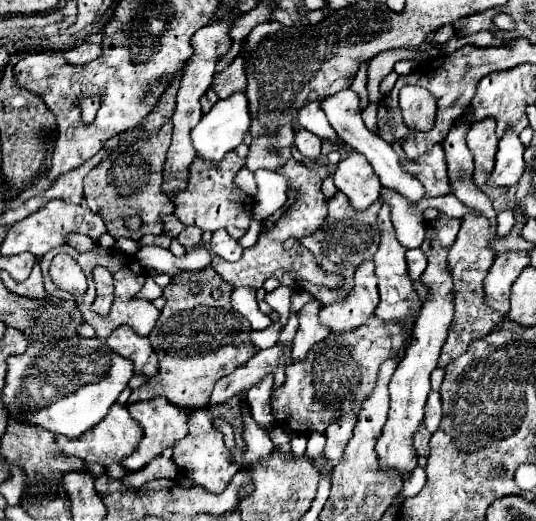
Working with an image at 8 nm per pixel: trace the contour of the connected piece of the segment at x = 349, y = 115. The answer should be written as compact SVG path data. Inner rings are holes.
M342 90L342 92L334 94L334 96L324 98L324 100L322 100L322 110L326 112L326 116L328 116L332 128L334 128L336 134L338 134L338 138L344 140L344 142L348 142L356 152L360 152L360 154L366 156L366 160L370 162L370 166L372 166L374 172L378 174L378 178L380 178L380 182L382 182L384 188L390 188L390 190L398 192L400 196L404 196L404 198L410 200L412 204L418 204L420 200L426 198L422 182L416 180L416 178L412 178L412 174L408 174L408 172L402 168L400 158L398 158L396 150L392 148L392 144L386 142L386 140L382 140L380 136L372 134L372 132L364 126L362 116L360 116L360 98L358 98L356 92L352 92L352 90Z

